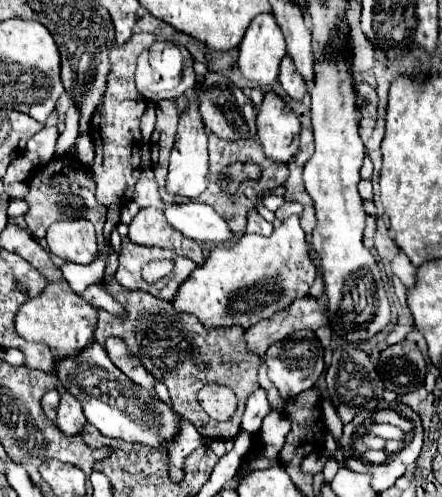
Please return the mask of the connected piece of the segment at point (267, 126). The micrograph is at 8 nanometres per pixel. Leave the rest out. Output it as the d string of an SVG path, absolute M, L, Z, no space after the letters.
M274 91L264 93L264 101L258 111L258 141L264 147L264 153L286 163L298 151L300 139L300 121L290 105L276 95Z

